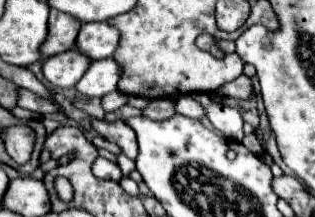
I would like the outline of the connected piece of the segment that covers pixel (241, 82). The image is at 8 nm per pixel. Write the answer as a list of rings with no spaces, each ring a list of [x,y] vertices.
[[[243,74],[243,76],[241,76],[241,78],[237,78],[235,82],[231,82],[231,84],[225,84],[223,88],[219,88],[217,92],[219,92],[219,94],[227,94],[227,96],[233,96],[233,94],[237,94],[237,96],[241,96],[243,100],[249,100],[249,98],[253,96],[251,78],[247,78],[247,76]]]

